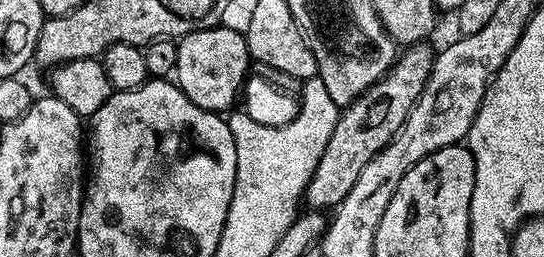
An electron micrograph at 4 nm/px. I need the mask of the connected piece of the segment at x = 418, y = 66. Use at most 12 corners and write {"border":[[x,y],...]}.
{"border":[[406,46],[338,114],[305,190],[337,208],[393,140],[427,85],[435,51]]}

